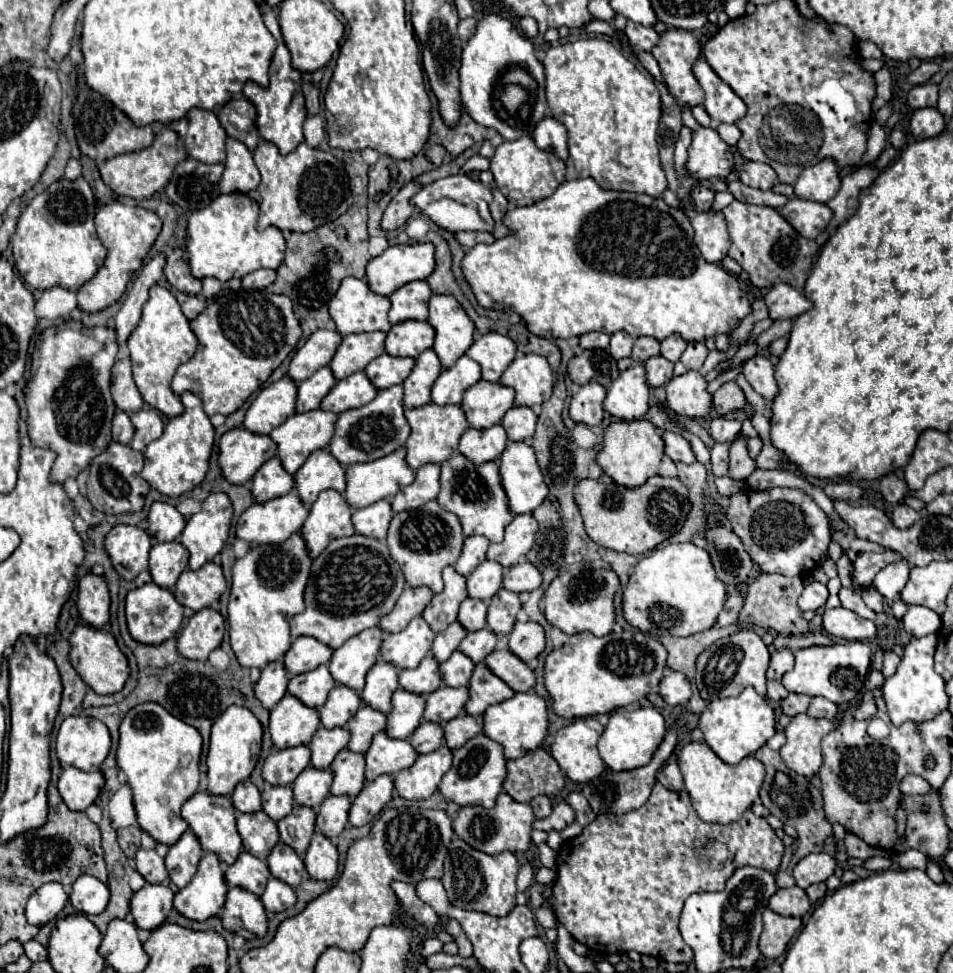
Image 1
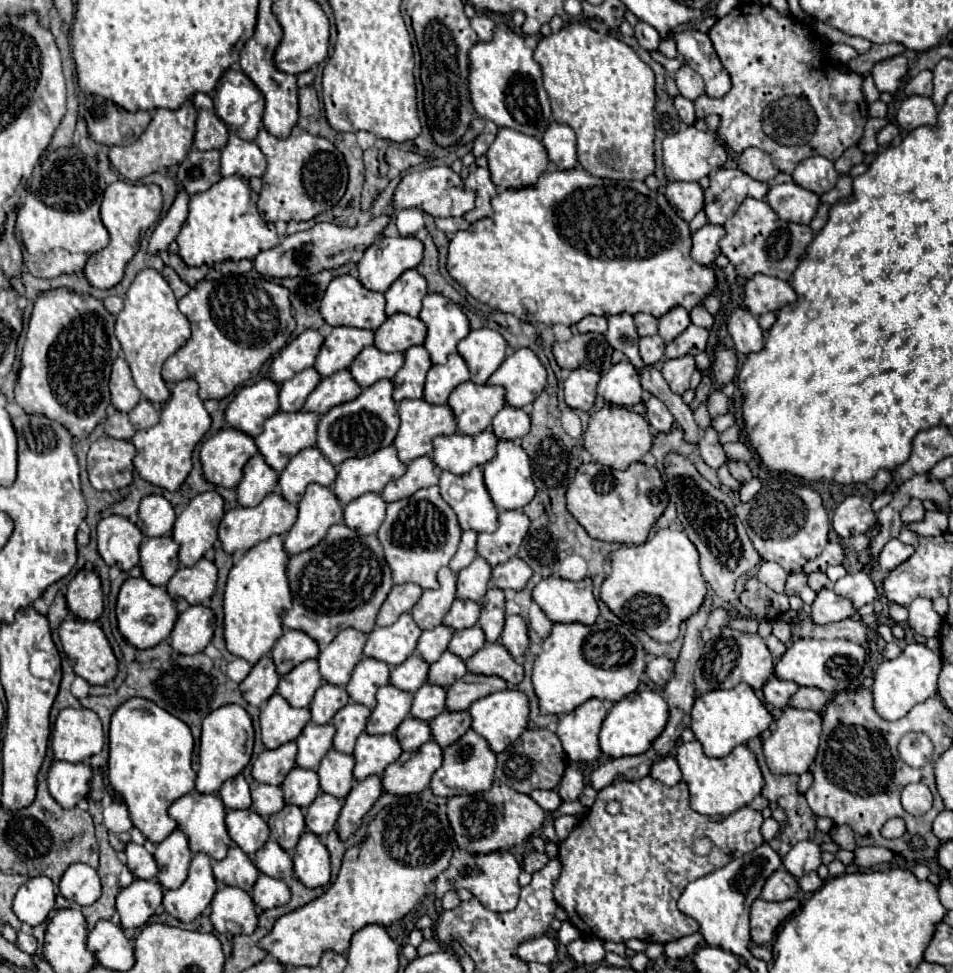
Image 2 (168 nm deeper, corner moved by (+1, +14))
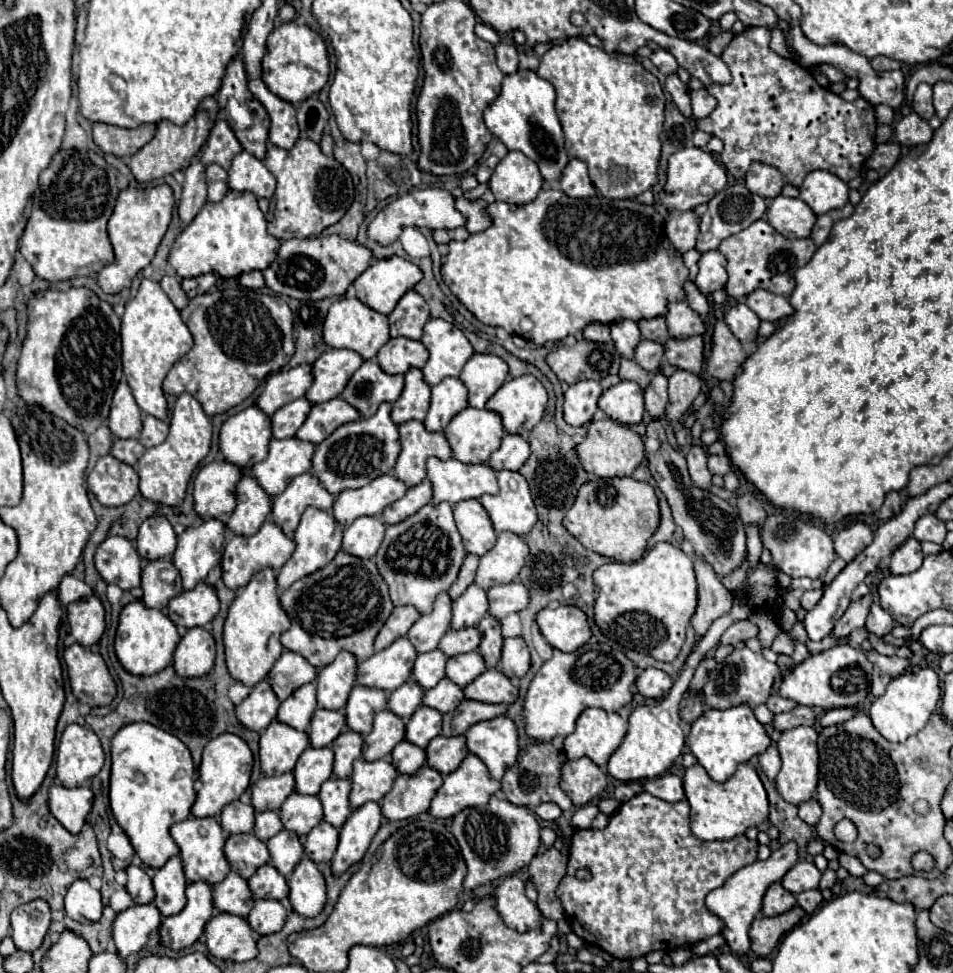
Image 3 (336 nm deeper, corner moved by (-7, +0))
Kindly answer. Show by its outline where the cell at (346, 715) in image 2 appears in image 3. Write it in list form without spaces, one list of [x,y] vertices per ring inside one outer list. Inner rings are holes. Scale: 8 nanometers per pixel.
[[[344,730],[332,744],[334,752],[334,768],[332,774],[336,778],[348,778],[352,770],[352,762],[362,756],[362,736],[354,734],[352,730]]]

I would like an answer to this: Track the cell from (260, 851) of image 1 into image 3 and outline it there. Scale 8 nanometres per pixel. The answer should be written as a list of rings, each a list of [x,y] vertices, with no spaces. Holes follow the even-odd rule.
[[[236,834],[228,836],[224,844],[224,854],[232,870],[242,878],[250,878],[262,864],[270,860],[266,844],[254,838],[254,834]]]

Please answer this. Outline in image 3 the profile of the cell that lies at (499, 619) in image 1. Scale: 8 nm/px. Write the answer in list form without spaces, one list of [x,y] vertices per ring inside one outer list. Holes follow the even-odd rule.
[[[486,614],[476,628],[480,632],[478,652],[484,658],[488,668],[496,668],[500,664],[500,652],[502,652],[502,640],[504,640],[500,634],[500,622],[496,618],[490,618],[490,614]]]

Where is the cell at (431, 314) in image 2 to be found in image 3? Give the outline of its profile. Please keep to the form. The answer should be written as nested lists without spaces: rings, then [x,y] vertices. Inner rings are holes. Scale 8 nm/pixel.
[[[430,318],[426,322],[420,342],[430,354],[426,366],[422,368],[424,382],[428,386],[434,386],[448,376],[460,376],[464,364],[474,354],[466,336],[440,318]]]

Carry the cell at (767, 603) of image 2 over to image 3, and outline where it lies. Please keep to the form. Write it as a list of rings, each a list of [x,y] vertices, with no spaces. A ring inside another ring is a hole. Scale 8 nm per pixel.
[[[740,620],[740,622],[732,624],[730,628],[726,628],[726,632],[720,636],[718,644],[738,644],[738,642],[744,642],[748,638],[754,638],[756,634],[758,634],[758,628],[752,622]]]

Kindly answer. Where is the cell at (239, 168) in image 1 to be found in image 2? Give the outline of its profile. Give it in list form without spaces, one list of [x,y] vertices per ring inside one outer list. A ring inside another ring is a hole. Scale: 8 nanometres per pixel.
[[[230,132],[228,144],[222,150],[222,162],[220,162],[220,174],[222,176],[262,176],[266,170],[266,158],[260,152],[256,142],[242,140],[234,132]]]

